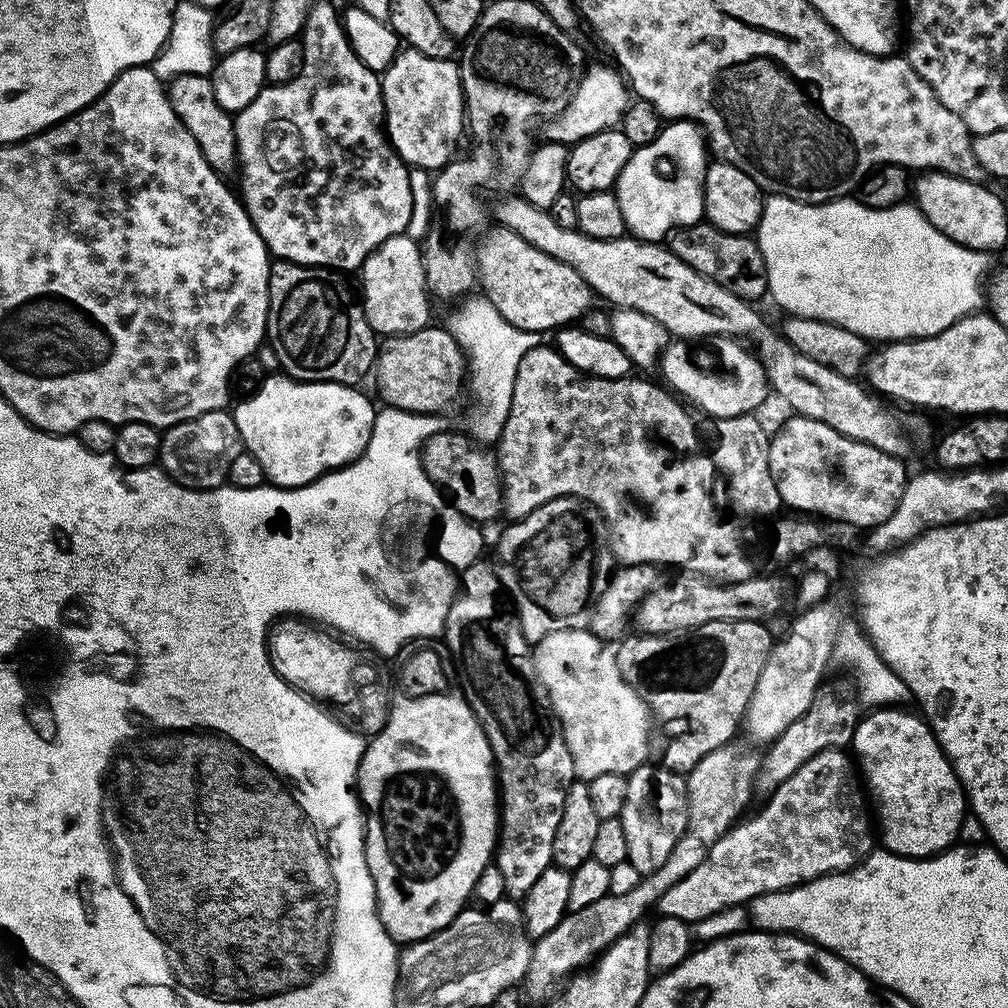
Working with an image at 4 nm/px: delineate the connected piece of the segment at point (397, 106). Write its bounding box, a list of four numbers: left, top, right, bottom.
[380,50,466,170]

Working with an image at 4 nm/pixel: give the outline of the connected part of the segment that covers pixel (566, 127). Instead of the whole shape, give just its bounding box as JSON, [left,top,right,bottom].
[551,62,630,146]

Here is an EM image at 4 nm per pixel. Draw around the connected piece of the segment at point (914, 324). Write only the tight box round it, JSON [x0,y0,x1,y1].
[754,195,989,342]

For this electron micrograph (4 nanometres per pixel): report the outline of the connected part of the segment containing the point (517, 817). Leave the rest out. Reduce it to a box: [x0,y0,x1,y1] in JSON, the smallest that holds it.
[442,558,574,898]

